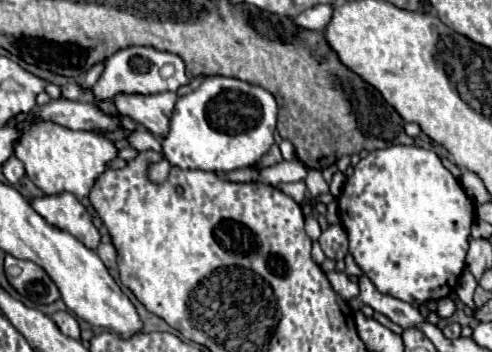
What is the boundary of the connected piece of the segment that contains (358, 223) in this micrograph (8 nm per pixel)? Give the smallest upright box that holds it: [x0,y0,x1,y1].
[338,146,476,304]

